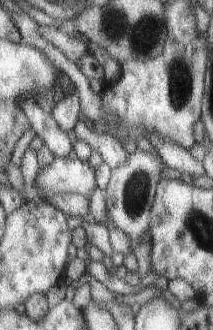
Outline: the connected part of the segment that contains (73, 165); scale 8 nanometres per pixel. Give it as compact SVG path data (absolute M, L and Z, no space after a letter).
M57 157L53 165L41 167L34 183L44 196L83 194L92 195L99 187L97 168L90 161Z

